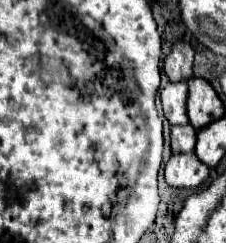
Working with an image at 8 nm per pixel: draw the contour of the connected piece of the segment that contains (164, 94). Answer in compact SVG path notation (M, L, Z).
M169 83L161 91L161 107L163 113L169 121L169 125L187 125L187 111L185 111L185 101L187 101L187 83Z

